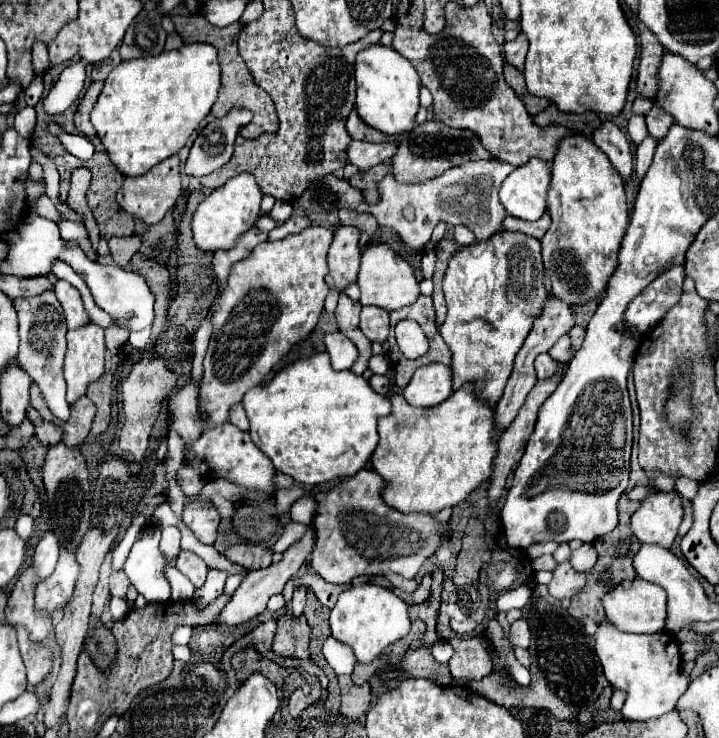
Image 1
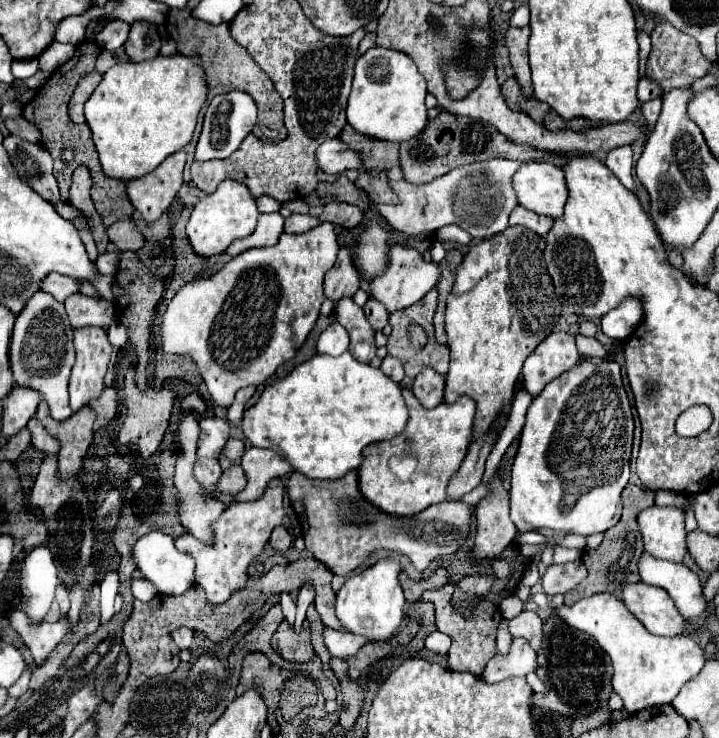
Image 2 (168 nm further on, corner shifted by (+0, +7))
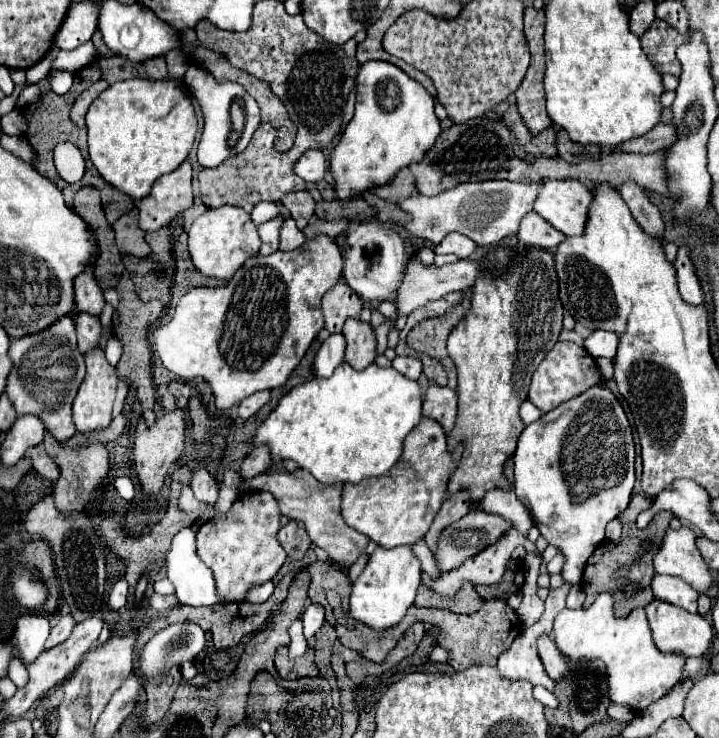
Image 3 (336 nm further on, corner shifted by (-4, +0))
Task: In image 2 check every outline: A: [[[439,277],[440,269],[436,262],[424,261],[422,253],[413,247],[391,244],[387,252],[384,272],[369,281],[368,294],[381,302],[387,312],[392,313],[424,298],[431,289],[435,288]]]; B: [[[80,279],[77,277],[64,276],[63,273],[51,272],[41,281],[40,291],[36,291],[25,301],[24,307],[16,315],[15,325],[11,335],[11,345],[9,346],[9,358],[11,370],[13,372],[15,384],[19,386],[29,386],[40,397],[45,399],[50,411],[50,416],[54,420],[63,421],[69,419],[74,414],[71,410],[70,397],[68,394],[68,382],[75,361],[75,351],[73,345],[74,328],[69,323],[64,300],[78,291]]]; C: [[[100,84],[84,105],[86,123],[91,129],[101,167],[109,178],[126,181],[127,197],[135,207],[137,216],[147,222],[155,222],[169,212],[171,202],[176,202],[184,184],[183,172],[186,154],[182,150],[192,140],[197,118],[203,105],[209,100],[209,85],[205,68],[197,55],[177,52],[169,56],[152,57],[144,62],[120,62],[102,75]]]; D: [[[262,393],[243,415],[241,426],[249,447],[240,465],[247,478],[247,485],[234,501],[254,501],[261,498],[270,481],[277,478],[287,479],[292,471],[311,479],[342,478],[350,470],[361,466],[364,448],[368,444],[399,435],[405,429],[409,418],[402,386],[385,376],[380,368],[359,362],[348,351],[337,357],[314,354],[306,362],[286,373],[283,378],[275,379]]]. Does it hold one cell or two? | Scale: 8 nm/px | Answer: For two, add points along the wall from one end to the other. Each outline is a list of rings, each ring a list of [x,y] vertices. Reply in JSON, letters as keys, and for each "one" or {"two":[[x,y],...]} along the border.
{"A":"one","B":{"two":[[40,291],[48,292],[63,303]]},"C":{"two":[[181,149],[165,157],[147,173],[126,181]]},"D":{"two":[[249,446],[276,451],[292,470]]}}

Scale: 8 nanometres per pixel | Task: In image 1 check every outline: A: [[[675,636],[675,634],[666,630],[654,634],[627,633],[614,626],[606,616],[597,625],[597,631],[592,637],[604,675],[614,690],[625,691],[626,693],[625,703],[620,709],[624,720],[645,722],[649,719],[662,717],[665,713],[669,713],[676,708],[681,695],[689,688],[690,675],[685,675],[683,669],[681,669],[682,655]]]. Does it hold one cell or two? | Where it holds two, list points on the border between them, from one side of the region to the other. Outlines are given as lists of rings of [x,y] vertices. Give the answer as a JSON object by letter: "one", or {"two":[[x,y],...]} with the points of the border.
{"A":"one"}

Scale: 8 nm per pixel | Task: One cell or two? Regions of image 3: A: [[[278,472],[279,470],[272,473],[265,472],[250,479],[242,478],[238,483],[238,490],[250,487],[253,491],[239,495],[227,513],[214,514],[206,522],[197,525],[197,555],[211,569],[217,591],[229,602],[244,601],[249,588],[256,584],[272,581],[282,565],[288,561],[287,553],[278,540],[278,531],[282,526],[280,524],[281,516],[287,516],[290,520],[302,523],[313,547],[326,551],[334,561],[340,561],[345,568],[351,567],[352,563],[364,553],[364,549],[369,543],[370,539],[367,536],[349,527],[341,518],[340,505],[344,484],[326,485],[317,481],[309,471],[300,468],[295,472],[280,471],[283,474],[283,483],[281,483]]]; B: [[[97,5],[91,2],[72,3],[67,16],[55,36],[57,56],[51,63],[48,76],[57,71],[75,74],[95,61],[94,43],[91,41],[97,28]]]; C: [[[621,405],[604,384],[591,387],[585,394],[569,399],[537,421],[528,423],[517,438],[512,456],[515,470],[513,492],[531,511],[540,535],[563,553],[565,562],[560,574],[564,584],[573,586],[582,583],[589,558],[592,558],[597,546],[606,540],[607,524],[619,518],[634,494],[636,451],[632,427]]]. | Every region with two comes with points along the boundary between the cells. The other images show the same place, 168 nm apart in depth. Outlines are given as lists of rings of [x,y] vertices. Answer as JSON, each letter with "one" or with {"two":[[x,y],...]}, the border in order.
{"A":{"two":[[253,490],[265,489],[269,491],[274,496],[282,515]]},"B":{"two":[[90,40],[82,42],[71,49],[58,48]]},"C":"one"}

